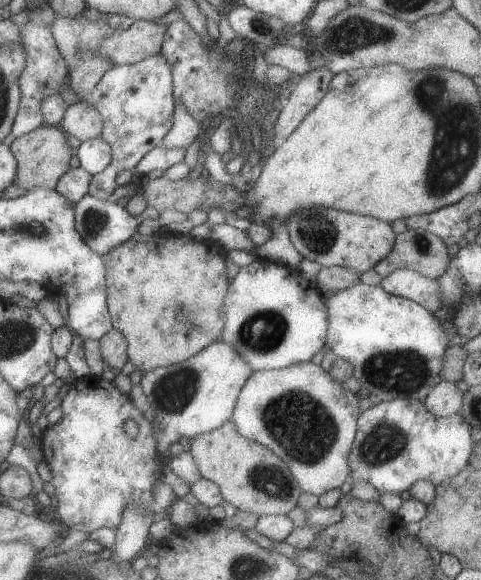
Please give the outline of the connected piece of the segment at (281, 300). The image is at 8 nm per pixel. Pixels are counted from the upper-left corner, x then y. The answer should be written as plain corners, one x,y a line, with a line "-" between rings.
255,257
249,264
238,268
227,287
223,304
225,324
219,339
233,346
253,371
277,370
310,361
324,345
326,304
316,285
303,278
295,267

